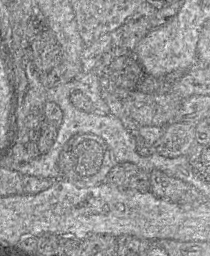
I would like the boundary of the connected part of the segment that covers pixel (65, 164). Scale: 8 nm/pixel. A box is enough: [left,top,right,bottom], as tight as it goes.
[58,134,113,187]

